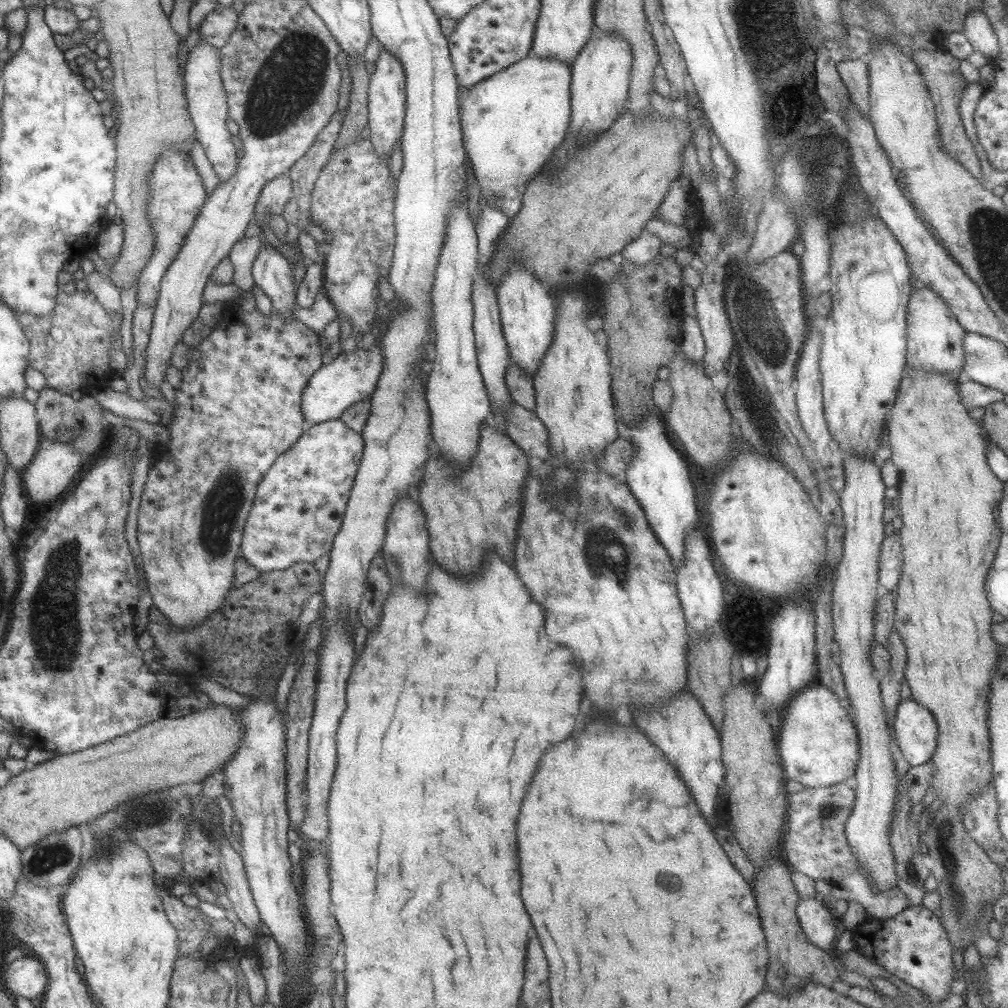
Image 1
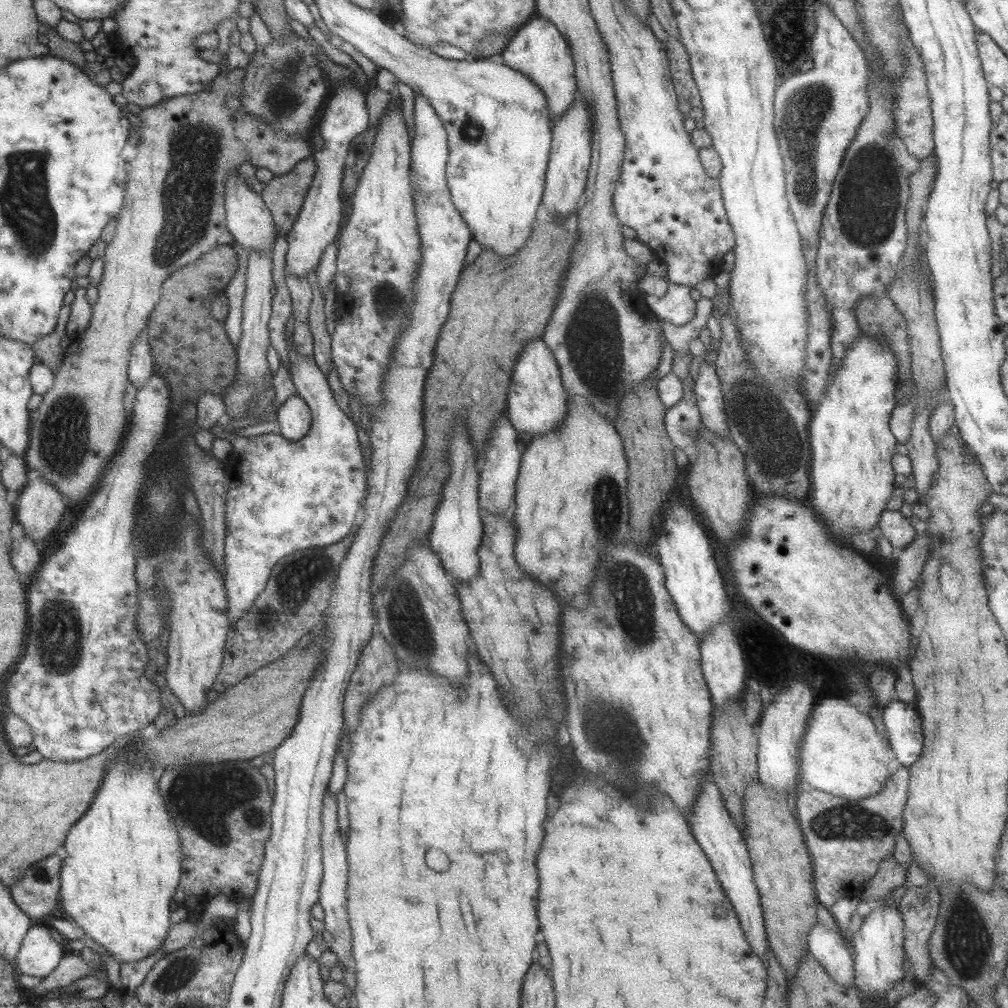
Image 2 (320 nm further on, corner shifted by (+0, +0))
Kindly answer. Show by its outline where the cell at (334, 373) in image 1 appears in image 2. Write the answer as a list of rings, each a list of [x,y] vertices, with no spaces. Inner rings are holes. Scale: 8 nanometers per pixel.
[[[297,394],[290,395],[276,410],[277,434],[287,441],[297,441],[310,430],[310,411]]]

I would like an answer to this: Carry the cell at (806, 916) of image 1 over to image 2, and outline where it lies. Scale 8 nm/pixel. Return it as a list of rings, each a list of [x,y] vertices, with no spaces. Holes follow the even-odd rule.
[[[816,924],[806,938],[808,952],[823,967],[833,982],[852,985],[853,959],[848,936]]]

